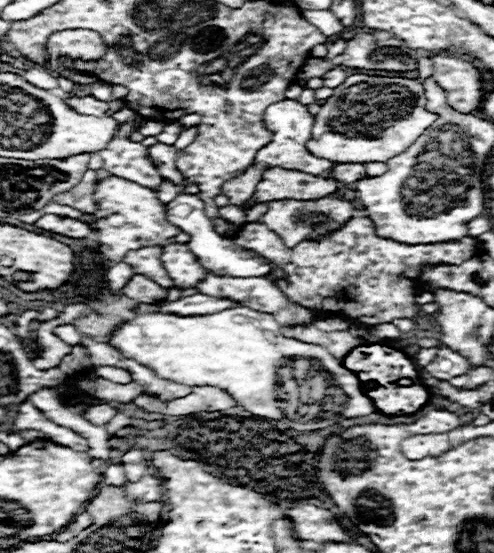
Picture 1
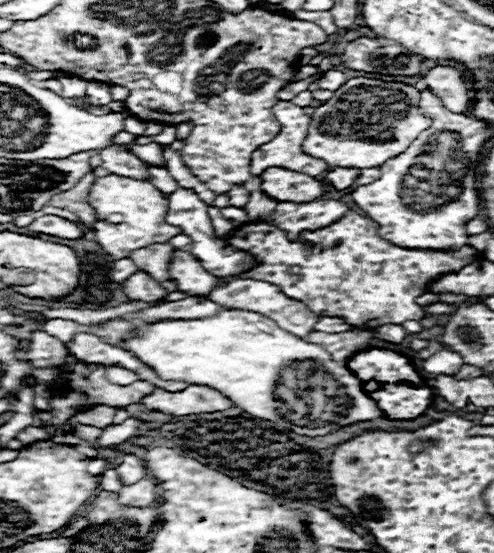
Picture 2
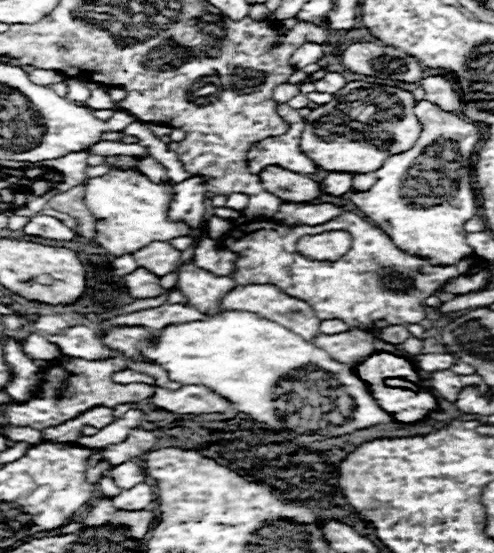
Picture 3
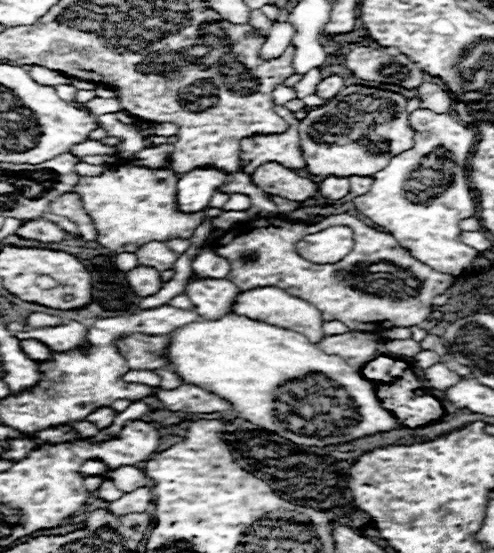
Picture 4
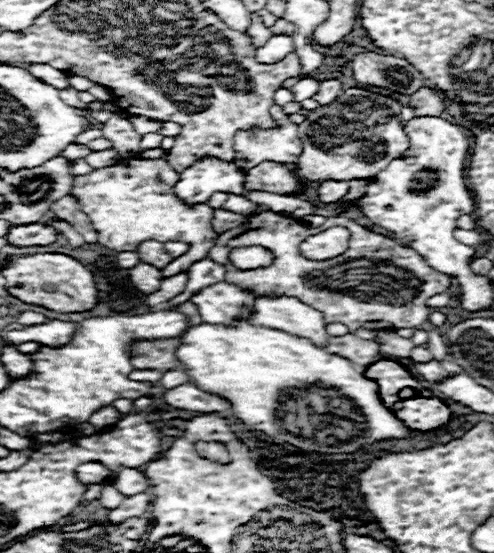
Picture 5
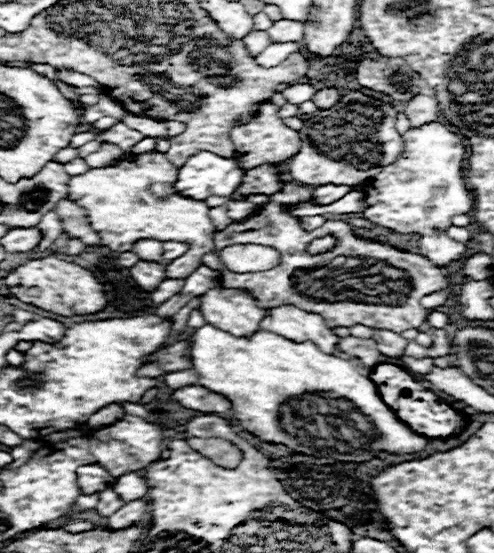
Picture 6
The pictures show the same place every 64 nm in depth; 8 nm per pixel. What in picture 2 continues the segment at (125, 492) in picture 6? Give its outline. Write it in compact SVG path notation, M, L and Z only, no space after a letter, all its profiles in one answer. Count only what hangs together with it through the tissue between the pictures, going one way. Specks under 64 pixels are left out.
M126 454L122 464L116 470L118 470L118 474L120 474L124 484L134 484L134 482L138 482L140 478L146 476L144 462L138 456L134 456L134 454Z

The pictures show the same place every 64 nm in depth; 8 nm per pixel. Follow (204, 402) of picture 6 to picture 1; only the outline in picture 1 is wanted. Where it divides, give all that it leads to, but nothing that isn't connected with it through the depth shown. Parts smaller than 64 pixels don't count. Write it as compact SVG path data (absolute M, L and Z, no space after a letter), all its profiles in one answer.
M194 386L192 394L178 398L168 404L160 404L156 400L150 400L148 396L140 394L132 400L132 404L148 410L148 412L162 412L170 416L184 416L184 414L194 414L194 412L218 412L218 410L228 410L236 406L236 400L214 386Z

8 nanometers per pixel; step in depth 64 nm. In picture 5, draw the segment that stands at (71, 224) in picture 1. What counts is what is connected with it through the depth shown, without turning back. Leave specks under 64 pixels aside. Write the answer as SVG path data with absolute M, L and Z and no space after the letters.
M24 224L24 226L14 226L8 234L8 242L16 244L16 246L46 246L56 242L58 238L58 230L50 224Z

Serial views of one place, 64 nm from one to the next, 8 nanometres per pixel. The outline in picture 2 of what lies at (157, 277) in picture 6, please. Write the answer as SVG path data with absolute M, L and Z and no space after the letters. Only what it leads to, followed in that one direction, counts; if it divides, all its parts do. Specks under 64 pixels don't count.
M136 272L132 274L124 284L124 294L130 300L142 300L142 302L158 302L162 300L168 292L150 276L146 276L144 272Z

